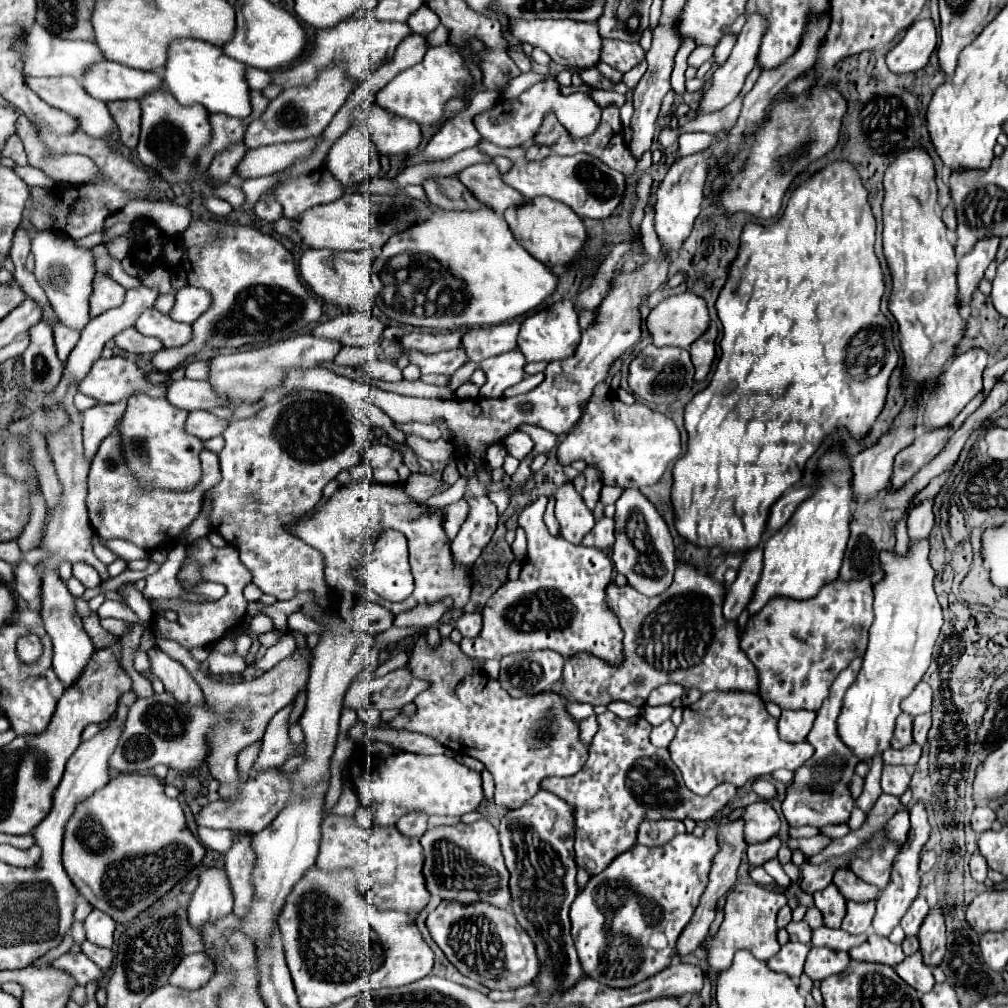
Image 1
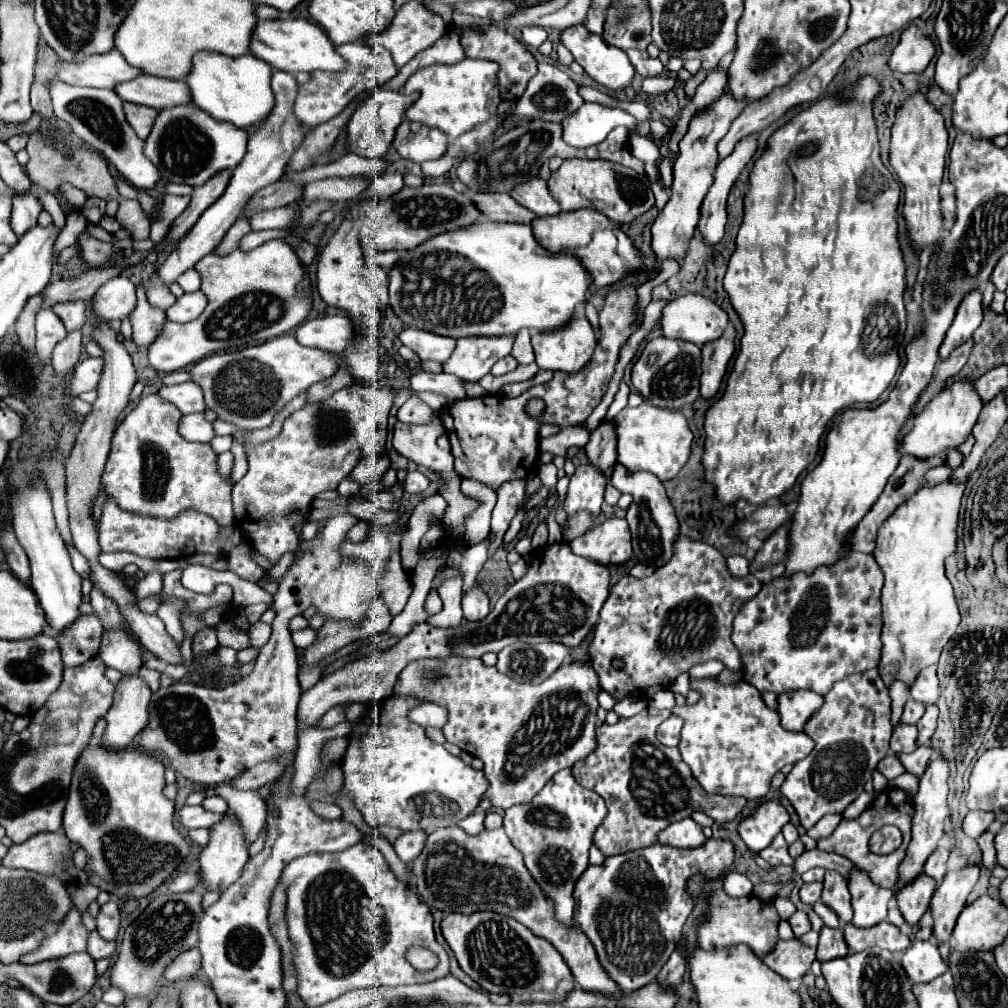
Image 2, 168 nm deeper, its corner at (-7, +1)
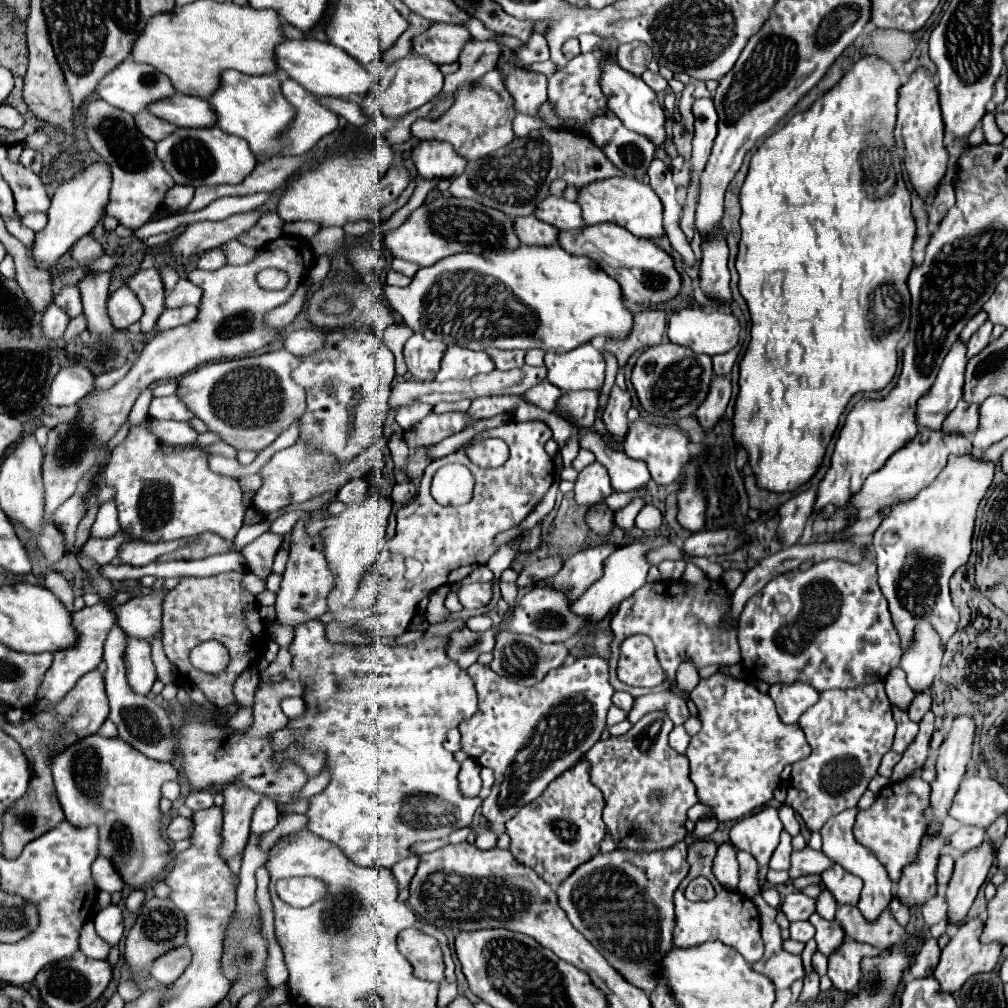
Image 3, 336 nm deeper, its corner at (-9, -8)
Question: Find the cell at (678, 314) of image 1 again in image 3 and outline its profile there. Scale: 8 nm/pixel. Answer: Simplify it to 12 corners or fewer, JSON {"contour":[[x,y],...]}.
{"contour":[[673,312],[673,344],[709,356],[729,352],[741,326],[729,312]]}

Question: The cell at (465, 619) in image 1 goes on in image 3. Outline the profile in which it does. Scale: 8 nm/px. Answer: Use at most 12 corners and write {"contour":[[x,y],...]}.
{"contour":[[495,578],[459,590],[463,608],[477,610],[493,600]]}

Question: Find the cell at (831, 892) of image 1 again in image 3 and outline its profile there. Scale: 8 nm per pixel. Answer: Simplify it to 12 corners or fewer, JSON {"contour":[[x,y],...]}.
{"contour":[[843,866],[821,874],[837,904],[855,906],[863,884]]}

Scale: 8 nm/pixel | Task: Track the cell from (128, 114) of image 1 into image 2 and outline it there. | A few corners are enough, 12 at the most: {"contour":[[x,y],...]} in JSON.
{"contour":[[123,103],[129,125],[147,139],[157,111],[137,103]]}

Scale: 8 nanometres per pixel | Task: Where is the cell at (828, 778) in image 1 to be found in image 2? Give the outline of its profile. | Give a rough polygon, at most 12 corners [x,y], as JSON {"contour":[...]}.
{"contour":[[877,669],[833,685],[779,789],[805,829],[843,813],[889,751]]}

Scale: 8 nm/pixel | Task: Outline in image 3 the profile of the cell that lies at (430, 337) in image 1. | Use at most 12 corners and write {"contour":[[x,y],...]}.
{"contour":[[415,332],[403,346],[409,372],[435,380],[447,346]]}

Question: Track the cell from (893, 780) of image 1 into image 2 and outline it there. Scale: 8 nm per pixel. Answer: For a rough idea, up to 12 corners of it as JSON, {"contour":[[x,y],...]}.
{"contour":[[885,755],[877,769],[885,779],[905,773],[897,755]]}

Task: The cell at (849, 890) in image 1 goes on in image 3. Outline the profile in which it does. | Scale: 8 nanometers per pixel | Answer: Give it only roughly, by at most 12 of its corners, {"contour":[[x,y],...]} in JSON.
{"contour":[[811,850],[791,854],[789,876],[821,874],[835,862],[823,852]]}

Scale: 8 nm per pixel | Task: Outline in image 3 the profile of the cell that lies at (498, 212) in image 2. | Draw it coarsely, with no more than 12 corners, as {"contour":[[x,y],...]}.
{"contour":[[535,216],[513,218],[521,244],[549,246],[557,242],[557,228]]}

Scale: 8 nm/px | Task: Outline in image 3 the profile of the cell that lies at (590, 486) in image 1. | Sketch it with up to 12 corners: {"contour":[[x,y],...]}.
{"contour":[[613,386],[603,410],[605,432],[625,442],[631,408],[629,392]]}

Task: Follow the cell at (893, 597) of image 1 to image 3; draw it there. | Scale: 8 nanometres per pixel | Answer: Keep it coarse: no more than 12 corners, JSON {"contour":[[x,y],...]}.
{"contour":[[953,458],[873,532],[903,652],[921,620],[959,630],[971,554],[993,464]]}

